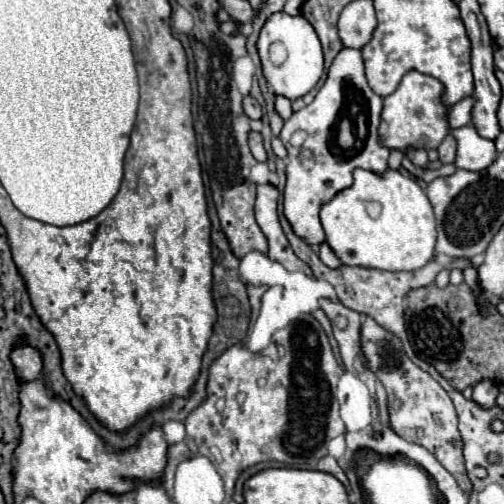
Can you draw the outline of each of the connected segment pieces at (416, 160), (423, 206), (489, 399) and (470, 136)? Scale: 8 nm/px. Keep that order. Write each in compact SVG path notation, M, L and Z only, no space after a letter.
M407 149L405 155L413 161L413 165L419 165L419 167L427 167L429 159L427 159L427 151L425 149Z
M357 167L353 171L353 185L323 203L319 219L327 245L343 265L383 271L415 271L433 259L437 237L433 207L417 181L395 169L375 173Z
M483 379L477 385L473 385L473 401L477 401L485 409L495 403L497 393L499 393L499 389L491 379Z
M465 125L465 127L455 129L451 133L457 137L455 165L459 169L483 171L495 161L495 157L497 157L495 143L485 141L483 137L477 137L477 131L471 125Z

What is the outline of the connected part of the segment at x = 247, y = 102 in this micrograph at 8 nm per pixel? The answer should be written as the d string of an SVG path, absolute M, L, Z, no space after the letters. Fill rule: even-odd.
M251 95L243 97L243 111L245 111L247 117L251 117L251 119L261 119L261 105L259 105L257 99L253 99Z

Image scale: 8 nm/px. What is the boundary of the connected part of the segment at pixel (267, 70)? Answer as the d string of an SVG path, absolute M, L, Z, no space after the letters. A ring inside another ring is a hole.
M285 11L273 13L261 27L261 33L257 39L257 53L263 63L263 75L265 75L267 83L273 87L275 95L287 97L291 101L309 93L325 71L319 37L315 33L313 25L303 15L291 17ZM273 55L283 55L285 59L273 61Z

